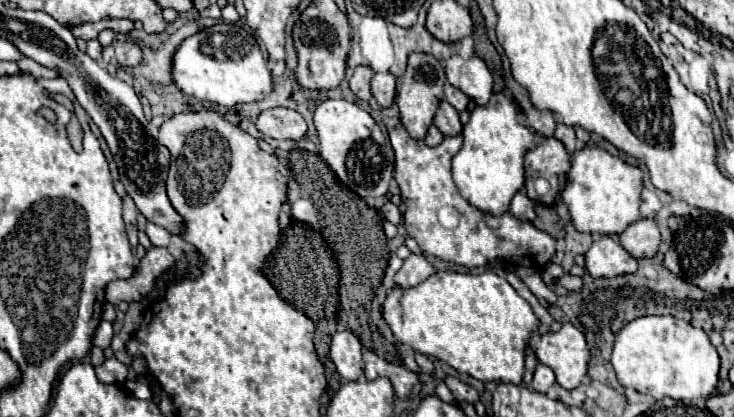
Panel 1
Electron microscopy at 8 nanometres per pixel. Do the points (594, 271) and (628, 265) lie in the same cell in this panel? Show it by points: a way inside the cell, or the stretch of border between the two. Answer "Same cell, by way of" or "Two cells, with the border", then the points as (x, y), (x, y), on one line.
Same cell, by way of (612, 259)

